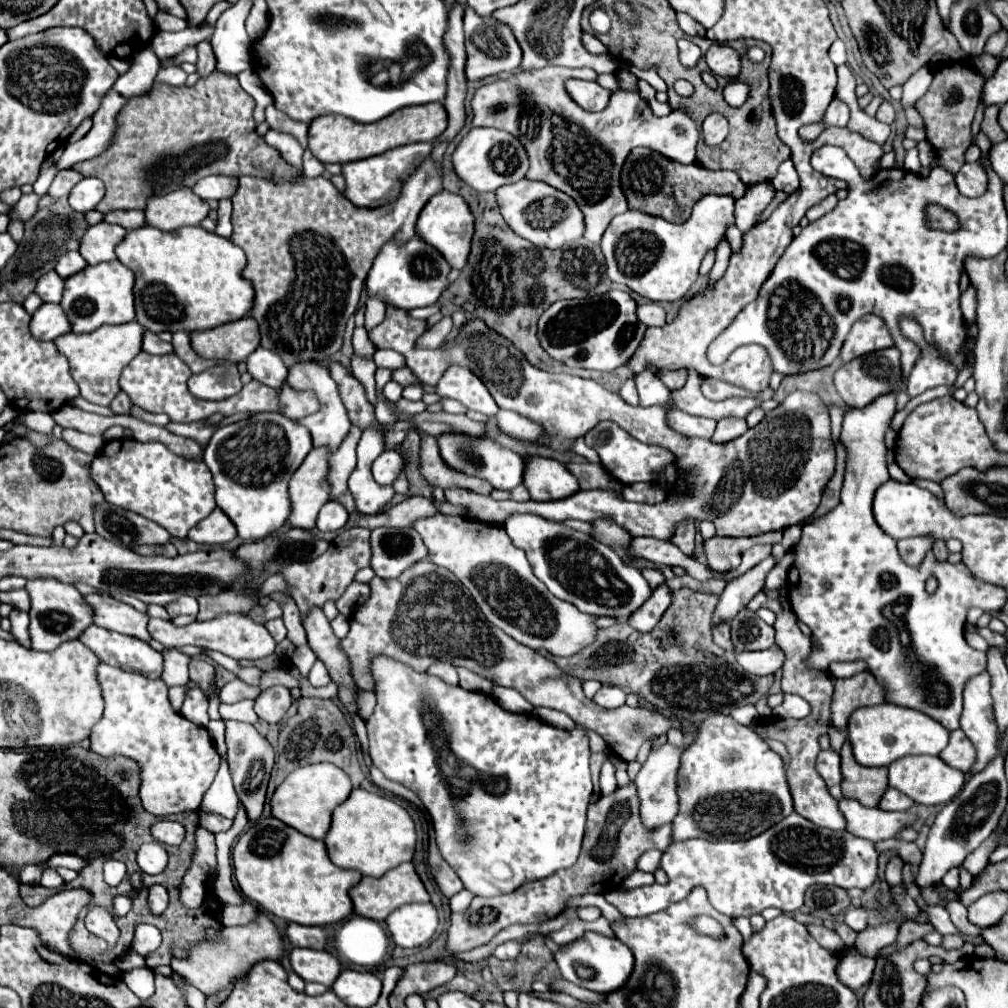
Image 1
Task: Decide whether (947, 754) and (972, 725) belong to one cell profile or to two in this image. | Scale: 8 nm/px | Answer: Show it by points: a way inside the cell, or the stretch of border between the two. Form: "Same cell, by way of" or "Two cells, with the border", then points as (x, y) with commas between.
Two cells, with the border (960, 728), (965, 732), (965, 735), (969, 737), (971, 743), (973, 743), (976, 749), (975, 764), (973, 765), (972, 770), (969, 771), (969, 775)

